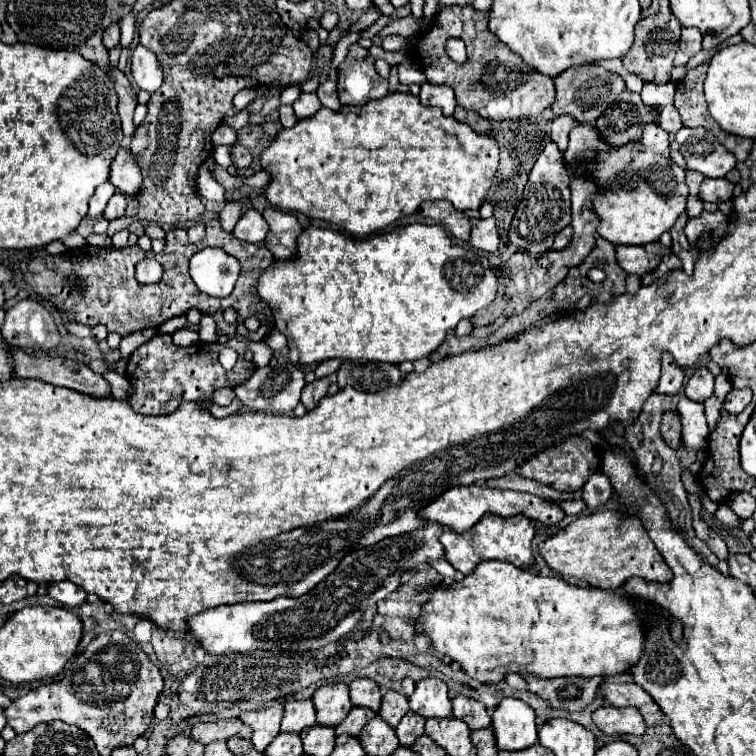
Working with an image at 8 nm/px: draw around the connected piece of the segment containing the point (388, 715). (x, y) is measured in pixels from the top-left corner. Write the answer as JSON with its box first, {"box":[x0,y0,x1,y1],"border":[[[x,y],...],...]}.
{"box":[380,690,408,726],"border":[[[388,690],[382,698],[382,706],[380,706],[380,716],[390,724],[390,726],[398,726],[398,722],[402,720],[402,716],[408,712],[408,698],[400,692]]]}

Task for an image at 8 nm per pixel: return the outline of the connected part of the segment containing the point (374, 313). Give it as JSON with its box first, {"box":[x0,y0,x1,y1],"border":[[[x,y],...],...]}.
{"box":[258,223,498,364],"border":[[[413,223],[392,230],[386,234],[370,236],[366,240],[350,238],[338,230],[332,228],[306,228],[302,236],[298,238],[298,252],[300,258],[296,262],[274,262],[258,280],[258,294],[262,300],[268,302],[272,314],[274,314],[274,324],[276,328],[288,338],[288,350],[290,350],[290,360],[294,364],[318,364],[330,358],[340,358],[340,360],[374,360],[374,362],[390,362],[390,364],[400,364],[400,362],[414,362],[424,356],[430,356],[446,338],[450,330],[458,326],[458,322],[466,316],[474,316],[478,310],[486,308],[492,304],[498,292],[498,278],[494,274],[494,266],[490,264],[488,256],[480,254],[474,248],[464,248],[452,242],[452,238],[444,232],[442,226],[436,224]]]}

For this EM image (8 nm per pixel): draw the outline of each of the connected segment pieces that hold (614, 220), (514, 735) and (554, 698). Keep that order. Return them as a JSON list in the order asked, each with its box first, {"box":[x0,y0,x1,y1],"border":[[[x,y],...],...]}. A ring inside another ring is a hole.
[{"box":[564,122,686,246],"border":[[[654,122],[644,126],[642,140],[626,142],[618,148],[610,146],[594,124],[578,124],[570,132],[564,164],[574,176],[590,176],[590,180],[598,180],[606,188],[602,196],[594,196],[594,214],[600,220],[598,234],[612,244],[644,246],[656,242],[686,208],[684,168],[672,160],[668,134]],[[636,164],[638,170],[634,170]]]},{"box":[492,698,538,750],"border":[[[502,698],[492,714],[496,744],[502,750],[524,750],[538,742],[534,710],[516,698]]]},{"box":[524,676,602,710],"border":[[[524,676],[530,692],[542,696],[550,702],[552,708],[564,710],[582,710],[586,708],[598,694],[602,678],[554,678],[542,680],[538,676]]]}]

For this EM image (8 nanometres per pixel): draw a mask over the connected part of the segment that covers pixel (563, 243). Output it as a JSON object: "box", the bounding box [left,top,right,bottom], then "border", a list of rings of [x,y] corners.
{"box":[552,226,572,250],"border":[[[566,226],[562,232],[558,232],[558,234],[556,234],[552,250],[562,250],[562,248],[566,248],[566,246],[568,246],[568,242],[570,242],[570,238],[572,238],[572,226]]]}

